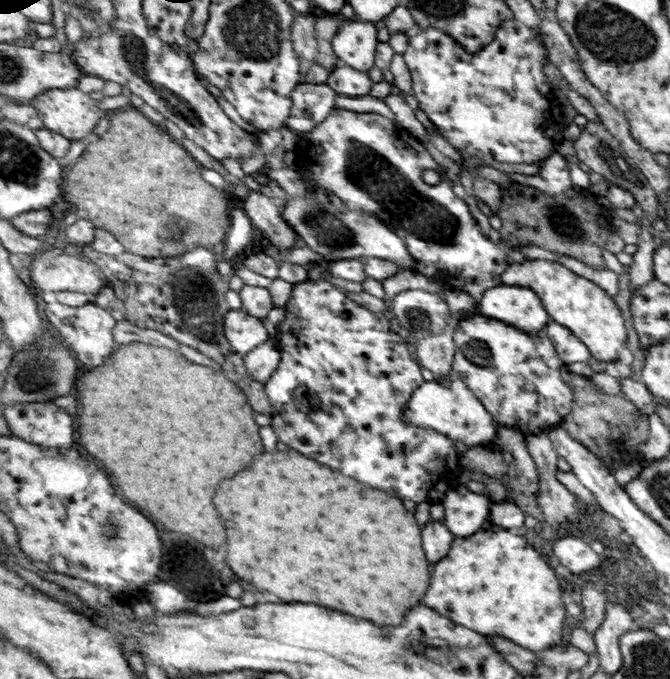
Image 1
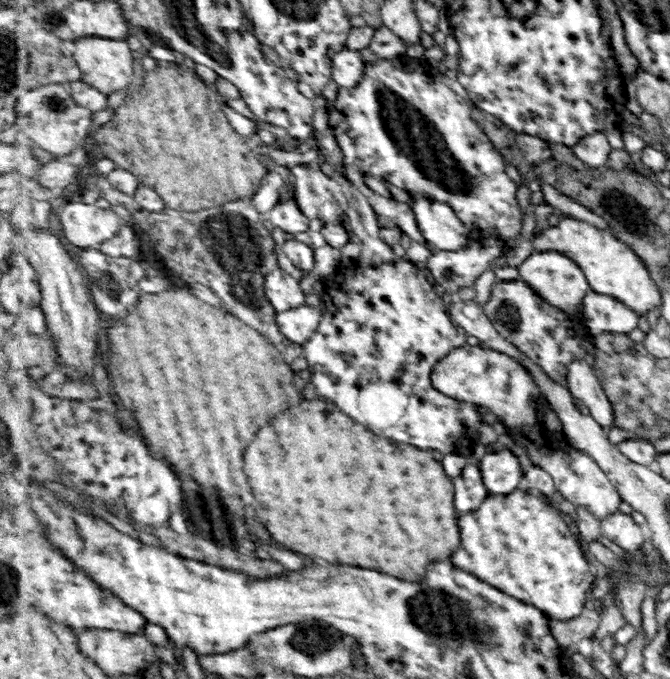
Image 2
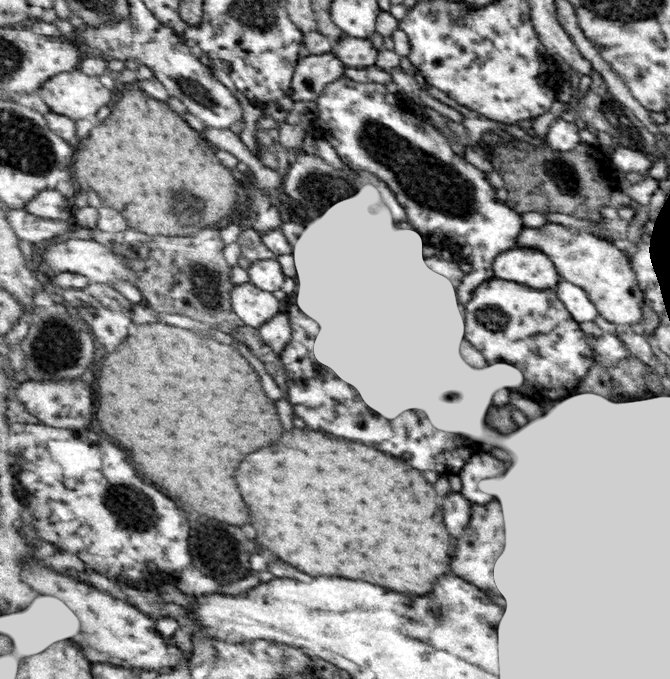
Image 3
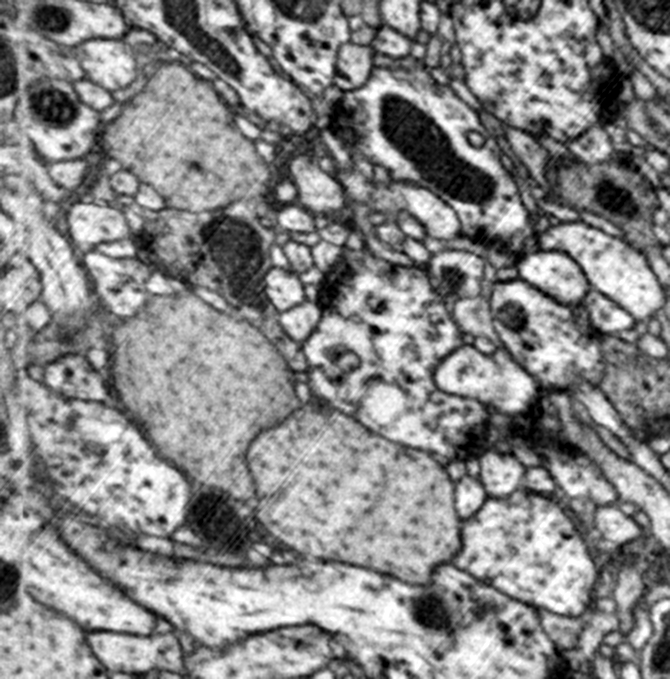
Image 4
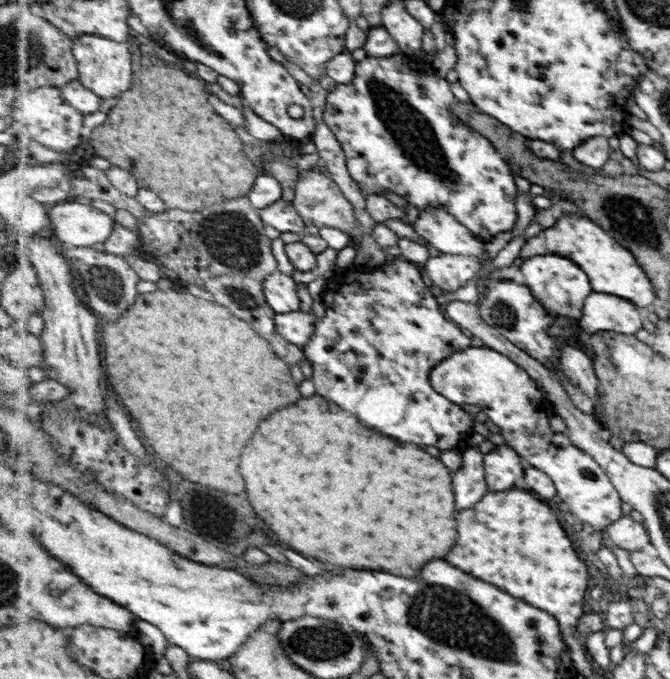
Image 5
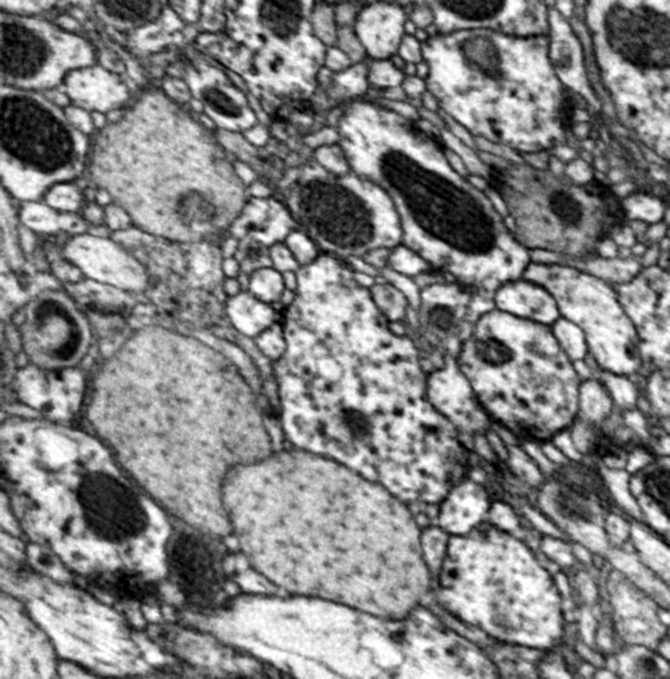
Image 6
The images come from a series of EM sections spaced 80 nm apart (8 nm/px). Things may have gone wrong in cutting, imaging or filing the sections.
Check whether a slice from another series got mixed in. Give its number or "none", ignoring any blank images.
none

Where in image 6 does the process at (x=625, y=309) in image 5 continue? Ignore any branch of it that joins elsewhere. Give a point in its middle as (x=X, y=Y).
(x=572, y=338)

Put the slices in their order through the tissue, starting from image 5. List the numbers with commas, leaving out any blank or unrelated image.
5, 2, 4, 1, 3, 6

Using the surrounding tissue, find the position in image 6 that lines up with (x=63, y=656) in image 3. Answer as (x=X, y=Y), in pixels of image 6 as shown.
(x=28, y=647)

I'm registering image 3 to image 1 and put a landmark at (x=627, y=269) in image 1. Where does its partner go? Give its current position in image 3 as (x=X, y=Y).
(x=635, y=228)

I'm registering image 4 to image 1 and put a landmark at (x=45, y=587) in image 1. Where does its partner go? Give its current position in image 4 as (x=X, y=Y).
(x=78, y=539)

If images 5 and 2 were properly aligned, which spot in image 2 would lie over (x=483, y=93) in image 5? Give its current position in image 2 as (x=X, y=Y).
(x=483, y=93)

